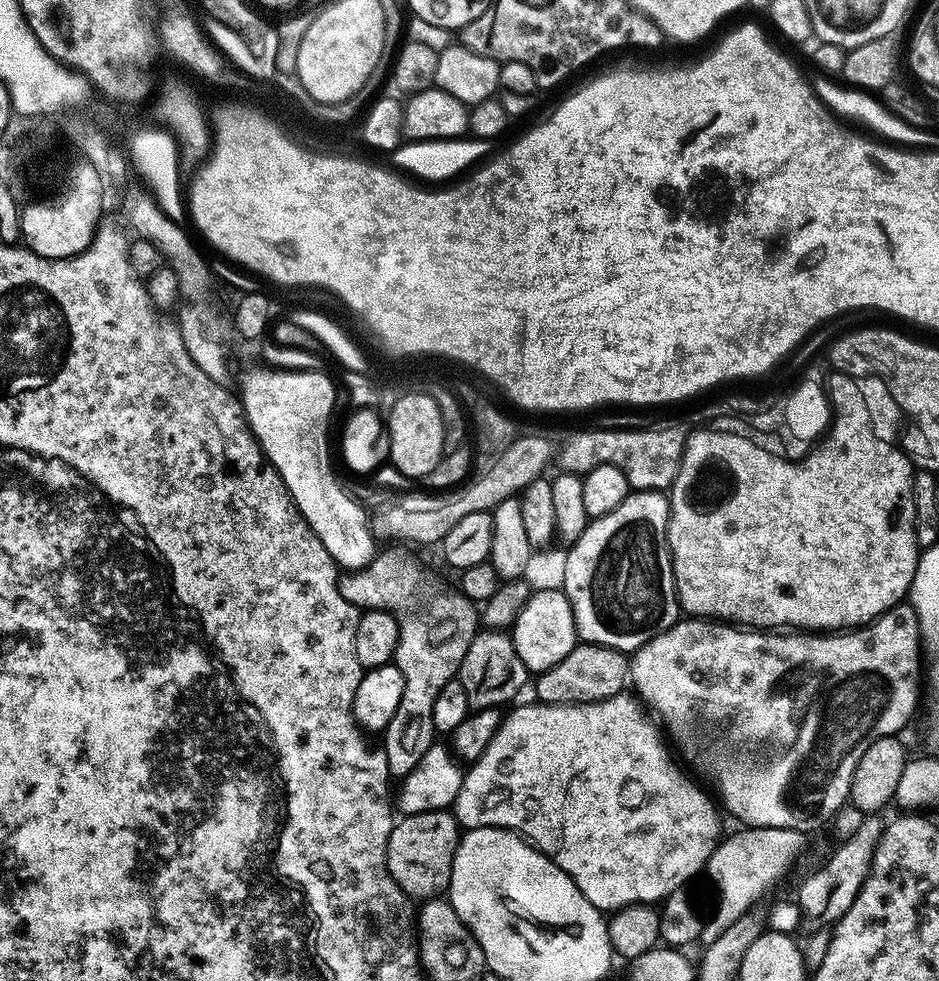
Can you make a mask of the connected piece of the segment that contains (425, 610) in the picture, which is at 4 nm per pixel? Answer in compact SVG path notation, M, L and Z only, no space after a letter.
M387 547L381 549L375 559L355 573L343 573L337 581L342 598L351 602L356 608L372 611L380 609L390 613L398 622L398 646L394 663L398 670L402 670L402 698L398 702L398 710L394 710L394 718L385 726L382 733L382 750L386 754L389 773L393 777L403 778L422 762L422 754L430 750L430 746L437 739L438 733L434 726L434 698L438 698L442 686L446 682L457 679L462 658L466 658L466 650L470 650L470 642L478 631L479 609L475 601L466 596L457 587L450 588L440 577L426 570L416 557L404 554L398 560L397 552Z

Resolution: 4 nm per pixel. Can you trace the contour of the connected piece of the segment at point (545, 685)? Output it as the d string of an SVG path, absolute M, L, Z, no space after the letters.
M580 642L562 658L562 662L539 673L535 680L535 699L541 704L589 704L619 696L629 687L630 660L617 648Z

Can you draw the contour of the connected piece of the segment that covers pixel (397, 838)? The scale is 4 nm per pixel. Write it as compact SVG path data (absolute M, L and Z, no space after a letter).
M451 811L401 815L393 823L386 846L386 866L398 886L413 901L423 902L447 893L456 846L462 835Z

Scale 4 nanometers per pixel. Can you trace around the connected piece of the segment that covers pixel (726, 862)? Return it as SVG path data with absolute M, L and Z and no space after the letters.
M744 826L738 830L716 846L705 868L719 891L714 914L711 913L704 923L701 941L706 944L724 934L738 918L752 910L751 907L791 870L808 840L805 833L785 827Z

